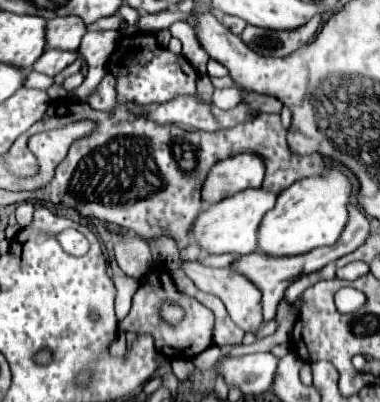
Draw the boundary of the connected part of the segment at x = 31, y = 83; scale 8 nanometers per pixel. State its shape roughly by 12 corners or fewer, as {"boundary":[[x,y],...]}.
{"boundary":[[29,69],[23,81],[27,89],[47,93],[52,77]]}

